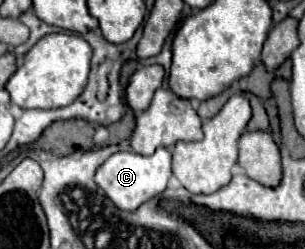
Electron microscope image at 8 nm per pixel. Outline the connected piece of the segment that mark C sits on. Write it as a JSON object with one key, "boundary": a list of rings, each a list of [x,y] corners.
{"boundary":[[[159,147],[153,155],[145,157],[133,151],[113,153],[95,173],[95,183],[105,191],[105,195],[123,211],[137,211],[145,201],[165,191],[171,177],[171,151]]]}

